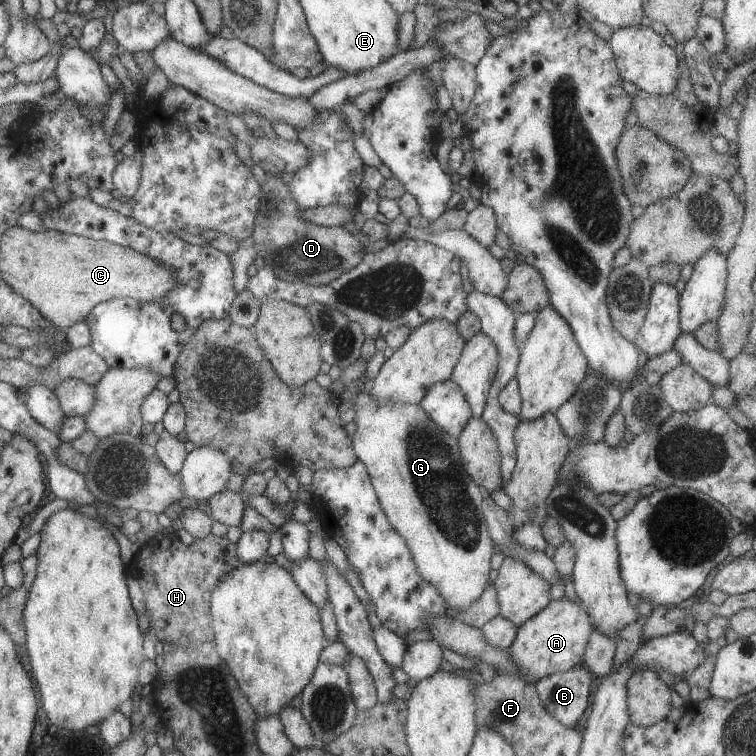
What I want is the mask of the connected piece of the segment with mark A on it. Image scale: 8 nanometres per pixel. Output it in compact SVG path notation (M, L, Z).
M562 597L550 601L545 608L518 626L514 641L507 649L514 665L537 680L582 665L582 656L592 630L592 622L585 608Z

